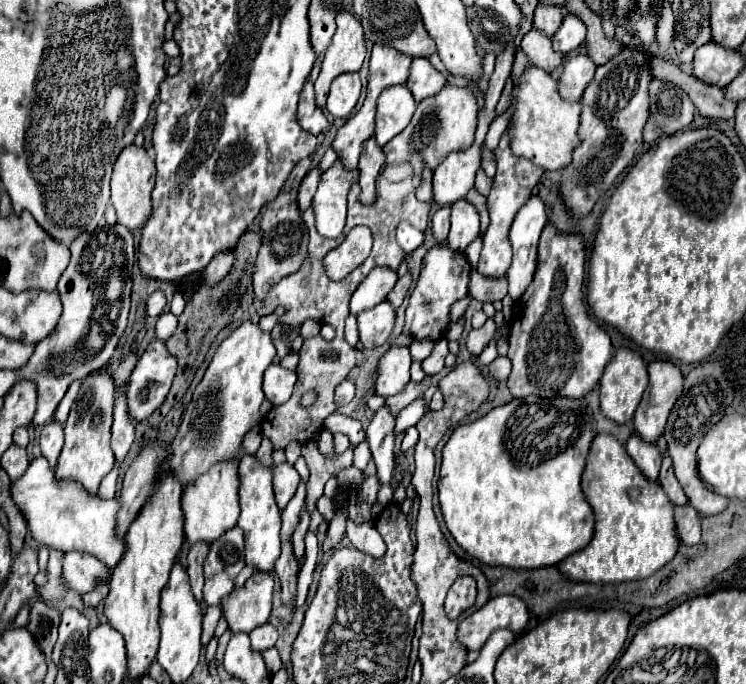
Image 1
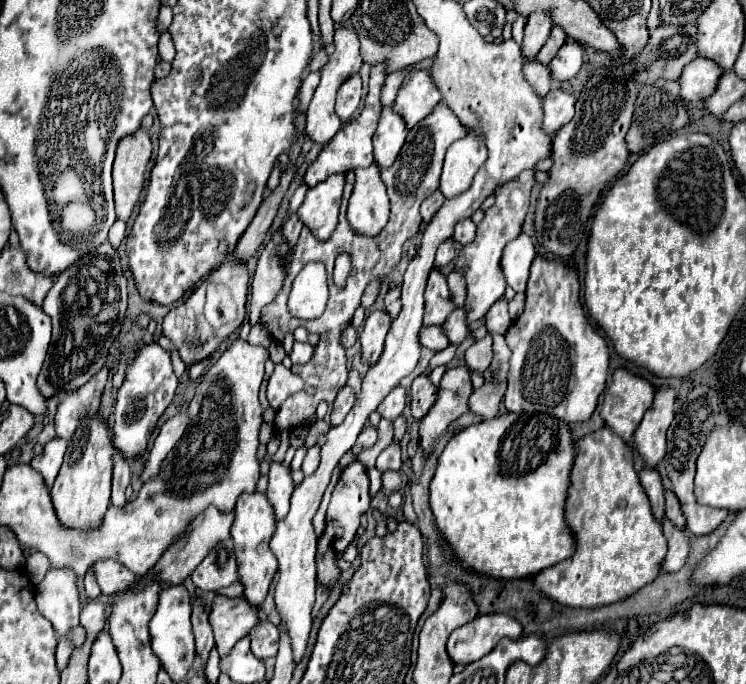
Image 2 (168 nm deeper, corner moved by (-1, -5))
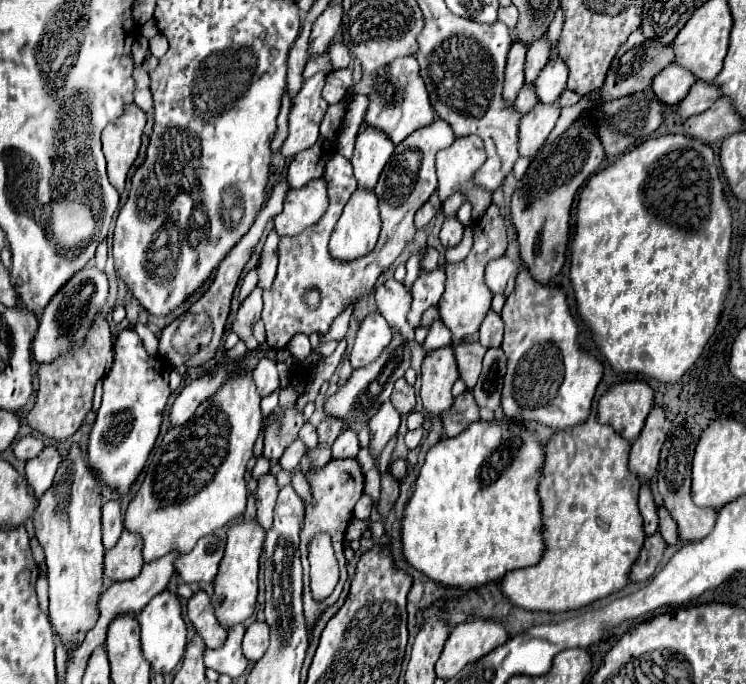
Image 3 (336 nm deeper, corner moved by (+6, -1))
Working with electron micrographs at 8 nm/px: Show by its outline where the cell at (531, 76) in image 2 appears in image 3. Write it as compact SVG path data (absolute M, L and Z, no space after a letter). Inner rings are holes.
M524 84L524 88L522 88L522 90L518 92L518 96L516 96L514 108L516 108L518 112L526 114L526 112L530 112L530 110L536 106L536 102L538 102L538 96L536 96L536 92L534 92L534 84Z

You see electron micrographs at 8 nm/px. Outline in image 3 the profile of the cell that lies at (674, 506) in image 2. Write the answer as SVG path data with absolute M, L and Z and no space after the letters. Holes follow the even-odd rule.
M658 506L658 516L660 516L658 532L662 534L662 538L664 538L668 544L676 544L676 540L678 540L678 526L676 526L676 522L672 520L670 512L668 512L664 506Z

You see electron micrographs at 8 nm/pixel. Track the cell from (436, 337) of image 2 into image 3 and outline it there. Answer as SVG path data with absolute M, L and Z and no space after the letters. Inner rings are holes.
M388 278L384 284L380 284L376 288L376 304L392 332L398 332L406 342L415 339L415 329L406 320L410 312L410 292L400 282Z

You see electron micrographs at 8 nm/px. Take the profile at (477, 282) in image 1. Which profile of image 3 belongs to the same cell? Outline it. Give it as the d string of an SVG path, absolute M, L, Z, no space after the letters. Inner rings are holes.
M490 310L486 314L486 318L482 320L482 326L478 330L480 334L480 344L490 348L490 346L500 346L502 344L502 318L500 314L496 314L494 310Z

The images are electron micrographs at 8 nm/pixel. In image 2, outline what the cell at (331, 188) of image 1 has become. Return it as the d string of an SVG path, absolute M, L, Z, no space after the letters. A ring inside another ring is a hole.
M329 176L315 188L309 188L301 208L297 210L299 220L307 226L313 236L327 240L337 228L337 216L341 206L345 176Z

